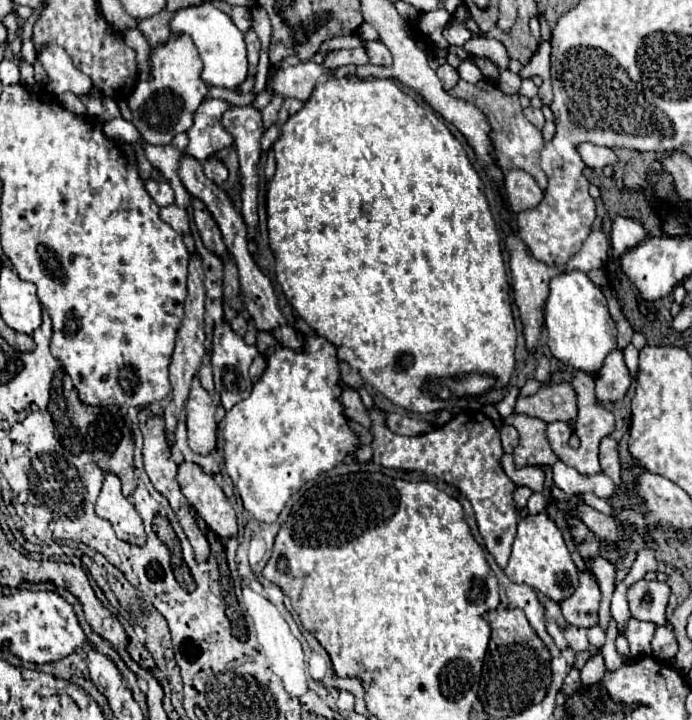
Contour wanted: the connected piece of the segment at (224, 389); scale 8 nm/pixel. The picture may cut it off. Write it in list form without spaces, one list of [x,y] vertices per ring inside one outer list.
[[[227,322],[215,328],[215,338],[213,338],[213,374],[215,374],[215,390],[221,396],[221,404],[225,410],[231,410],[237,402],[245,400],[251,394],[253,382],[249,378],[249,366],[253,362],[257,352],[257,346],[249,346],[243,342],[241,336],[237,336]]]

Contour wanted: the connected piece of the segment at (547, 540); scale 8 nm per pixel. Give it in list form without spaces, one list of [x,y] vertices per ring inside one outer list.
[[[545,512],[537,516],[525,516],[519,522],[515,542],[513,542],[513,552],[511,552],[509,564],[505,566],[505,574],[511,582],[527,584],[533,590],[543,592],[547,598],[555,602],[569,598],[579,584],[579,578],[577,578],[579,570],[571,560],[571,554],[561,536],[561,530],[555,526],[555,522],[549,520]]]

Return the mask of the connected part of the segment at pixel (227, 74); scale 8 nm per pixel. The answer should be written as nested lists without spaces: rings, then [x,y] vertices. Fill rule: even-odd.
[[[205,2],[201,6],[183,8],[173,16],[171,32],[173,34],[189,34],[193,38],[193,42],[201,54],[201,60],[203,60],[203,80],[209,86],[235,90],[245,82],[247,52],[245,52],[243,32],[231,22],[231,18],[227,14],[223,14],[221,10],[217,10],[209,2]]]

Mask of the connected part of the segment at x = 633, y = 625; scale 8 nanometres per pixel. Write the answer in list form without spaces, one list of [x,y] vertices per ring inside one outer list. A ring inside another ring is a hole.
[[[631,618],[623,630],[623,636],[627,638],[631,646],[631,656],[633,658],[645,658],[651,656],[651,638],[655,634],[655,624],[653,622],[641,622],[637,618]]]

